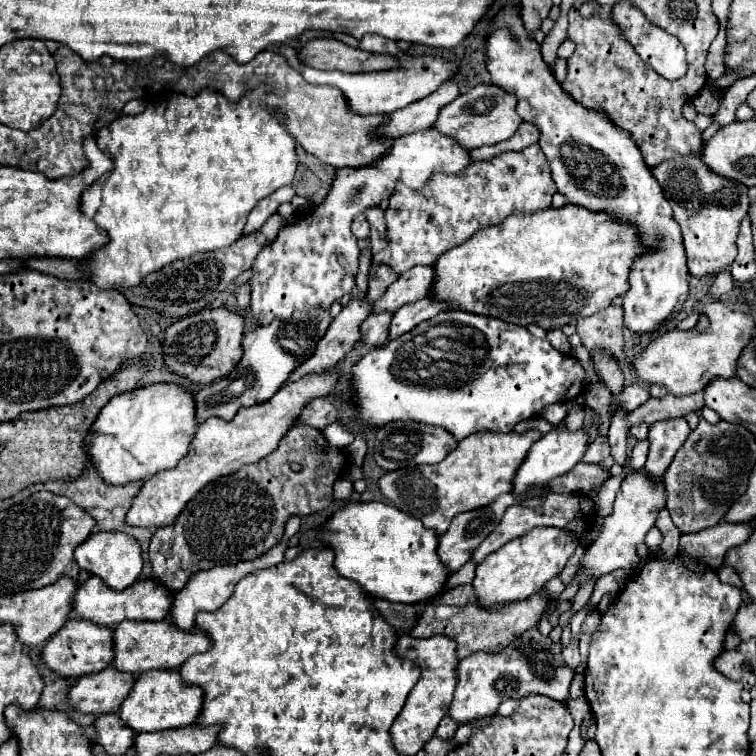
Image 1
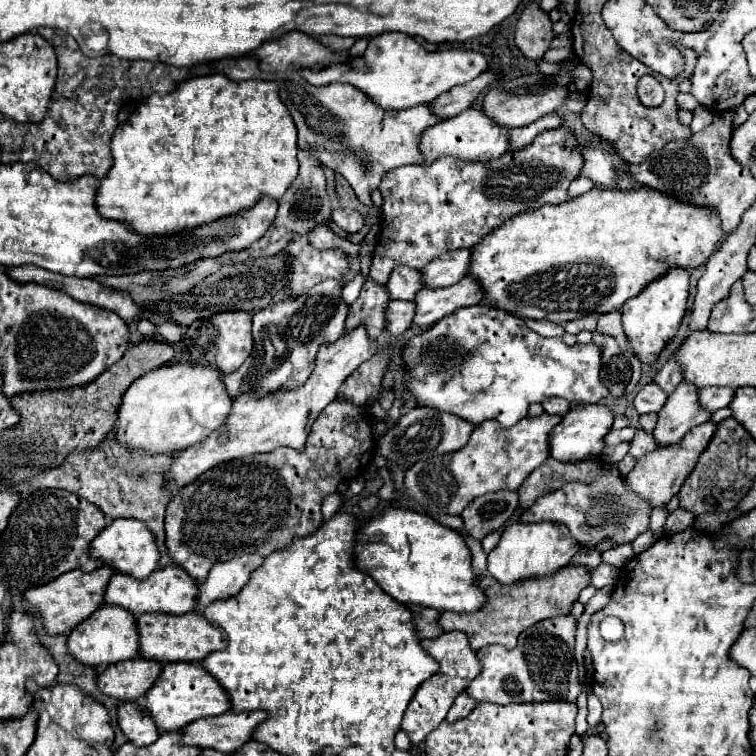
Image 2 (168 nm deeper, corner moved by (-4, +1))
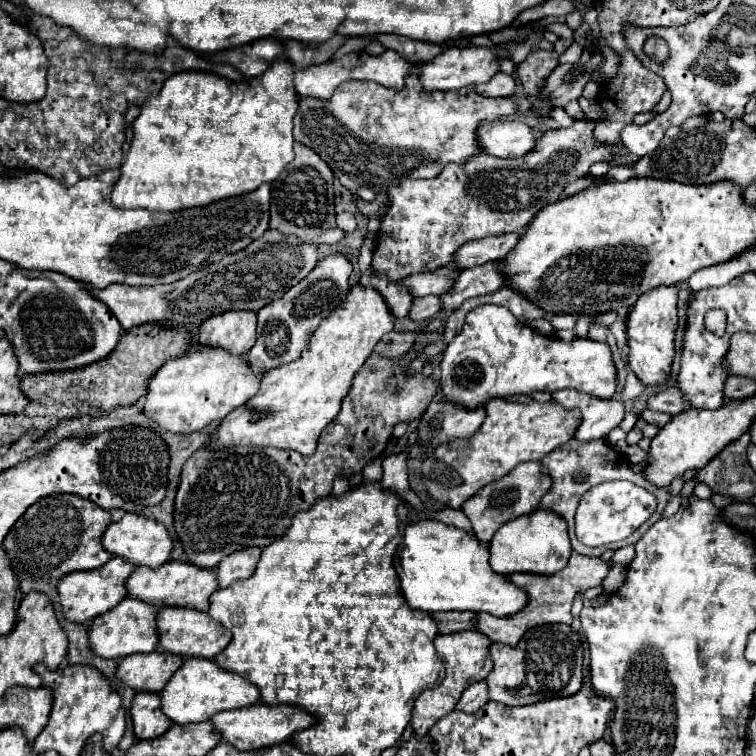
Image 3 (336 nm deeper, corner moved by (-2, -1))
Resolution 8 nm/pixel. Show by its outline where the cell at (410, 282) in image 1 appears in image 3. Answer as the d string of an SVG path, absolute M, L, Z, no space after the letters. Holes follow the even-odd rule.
M518 233L512 235L498 235L490 239L480 239L480 241L470 241L464 243L452 257L452 261L458 265L458 269L468 269L474 265L484 265L490 261L496 261L504 257L518 241Z

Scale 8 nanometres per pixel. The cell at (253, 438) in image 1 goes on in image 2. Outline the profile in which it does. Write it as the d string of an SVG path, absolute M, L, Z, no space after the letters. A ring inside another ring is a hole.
M360 325L352 331L346 331L332 345L320 345L314 371L308 377L308 381L302 383L300 387L278 389L266 395L256 395L256 391L252 391L250 395L244 393L236 397L228 421L220 429L212 431L208 439L200 441L200 445L192 445L192 449L186 449L176 457L166 487L176 493L178 489L194 481L198 475L202 475L206 469L212 469L236 457L268 453L278 447L292 447L296 451L304 449L316 417L328 403L332 403L338 397L340 385L358 369L358 365L370 359L374 353L376 353L376 341L370 339L364 325Z

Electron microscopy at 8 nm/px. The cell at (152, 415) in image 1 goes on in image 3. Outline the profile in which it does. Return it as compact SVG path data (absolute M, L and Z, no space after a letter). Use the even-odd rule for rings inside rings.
M222 349L184 353L164 363L146 383L142 413L160 429L174 435L188 435L206 427L216 427L230 411L242 407L246 399L258 393L262 375L254 375L244 357L230 355Z

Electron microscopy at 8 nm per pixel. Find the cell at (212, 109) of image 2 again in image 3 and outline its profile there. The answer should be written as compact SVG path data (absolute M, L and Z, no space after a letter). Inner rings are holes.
M276 59L270 71L254 79L230 81L214 73L184 71L168 77L158 91L140 107L140 115L132 123L134 139L120 177L110 193L116 209L146 211L182 211L204 207L222 199L256 191L262 183L272 183L294 159L292 117L298 109L298 95L292 83L294 69L286 59Z

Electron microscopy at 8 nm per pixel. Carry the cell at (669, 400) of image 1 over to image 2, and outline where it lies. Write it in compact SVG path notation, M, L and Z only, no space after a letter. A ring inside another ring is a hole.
M708 387L708 389L700 389L700 403L708 411L718 411L718 409L730 405L734 391L736 389L728 389L728 387Z

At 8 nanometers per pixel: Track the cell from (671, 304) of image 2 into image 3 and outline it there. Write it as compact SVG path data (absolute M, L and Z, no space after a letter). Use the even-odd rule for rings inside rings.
M658 287L642 295L634 307L630 307L626 319L626 333L628 333L628 365L636 373L636 377L644 385L658 385L662 383L672 365L674 357L674 333L678 327L678 287Z

